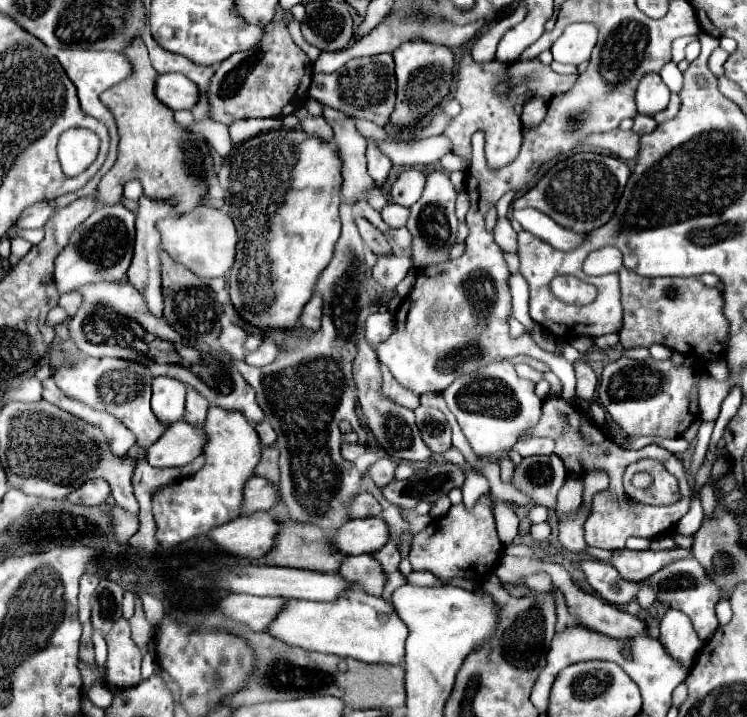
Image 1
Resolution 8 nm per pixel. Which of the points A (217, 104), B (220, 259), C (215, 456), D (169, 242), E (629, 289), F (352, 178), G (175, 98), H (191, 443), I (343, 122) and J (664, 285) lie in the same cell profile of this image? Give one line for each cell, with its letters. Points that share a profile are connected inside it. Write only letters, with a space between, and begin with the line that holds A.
A
B D
C
E J
F I
G
H

